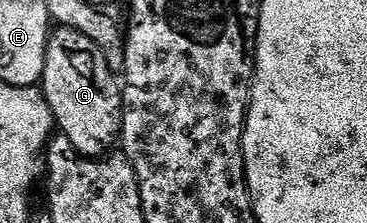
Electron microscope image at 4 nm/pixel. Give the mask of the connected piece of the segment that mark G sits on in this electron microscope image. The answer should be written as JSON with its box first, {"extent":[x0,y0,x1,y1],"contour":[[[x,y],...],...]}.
{"extent":[40,27,123,159],"contour":[[[57,27],[50,34],[40,88],[53,114],[56,130],[71,141],[73,148],[86,159],[108,156],[121,138],[121,104],[123,87],[109,66],[107,57],[75,29]]]}

